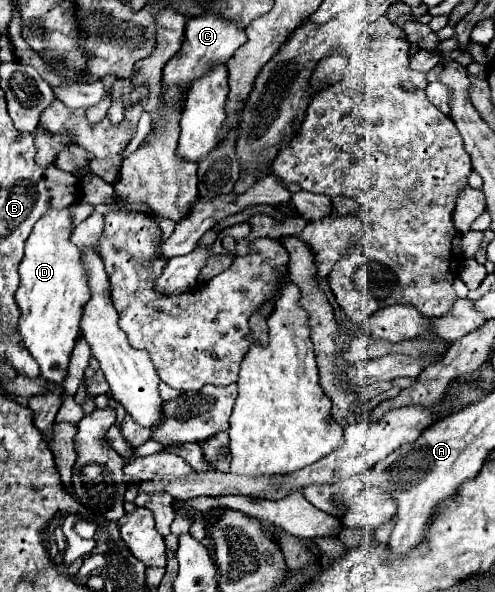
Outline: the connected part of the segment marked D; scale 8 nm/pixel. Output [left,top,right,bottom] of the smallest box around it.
[16,208,88,384]

